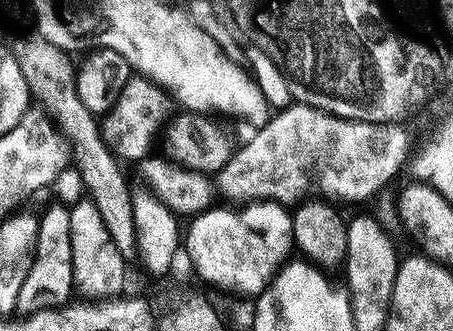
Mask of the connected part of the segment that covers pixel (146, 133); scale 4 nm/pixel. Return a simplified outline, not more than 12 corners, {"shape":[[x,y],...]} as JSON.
{"shape":[[131,76],[102,117],[104,142],[122,161],[150,153],[171,98]]}

